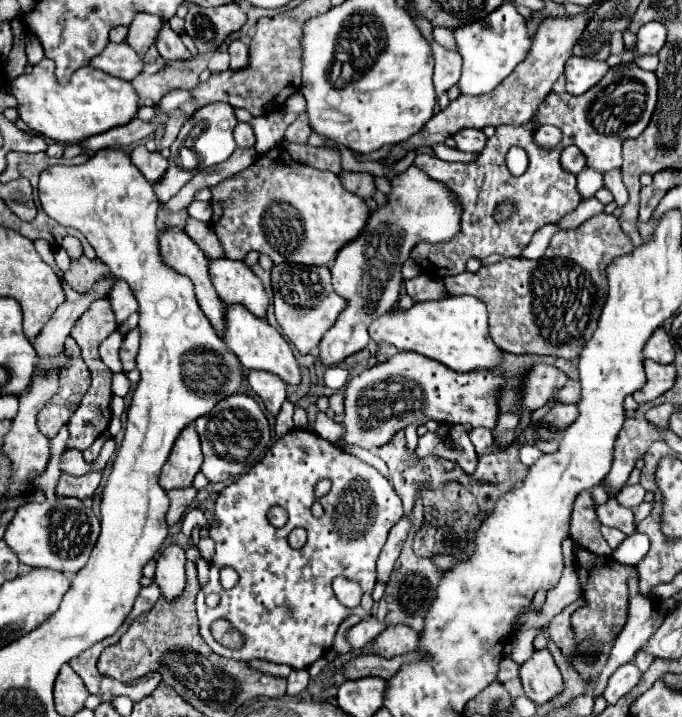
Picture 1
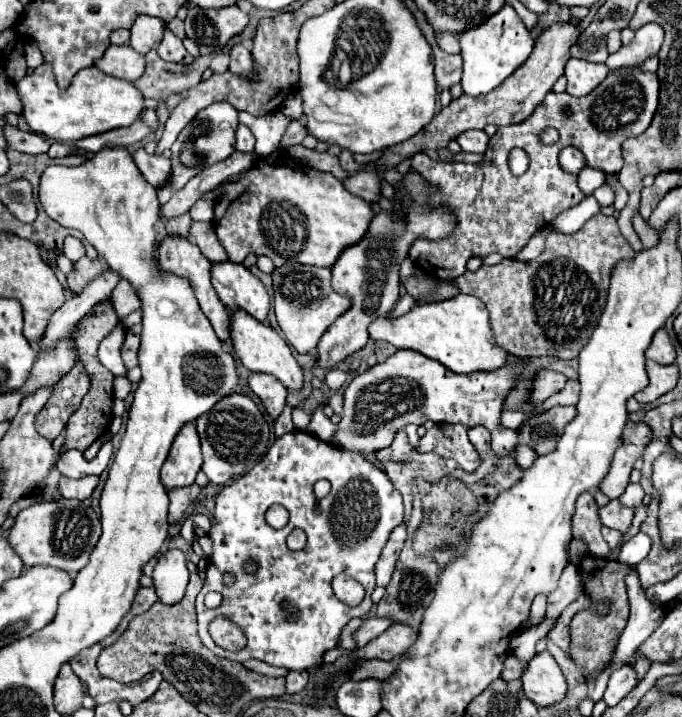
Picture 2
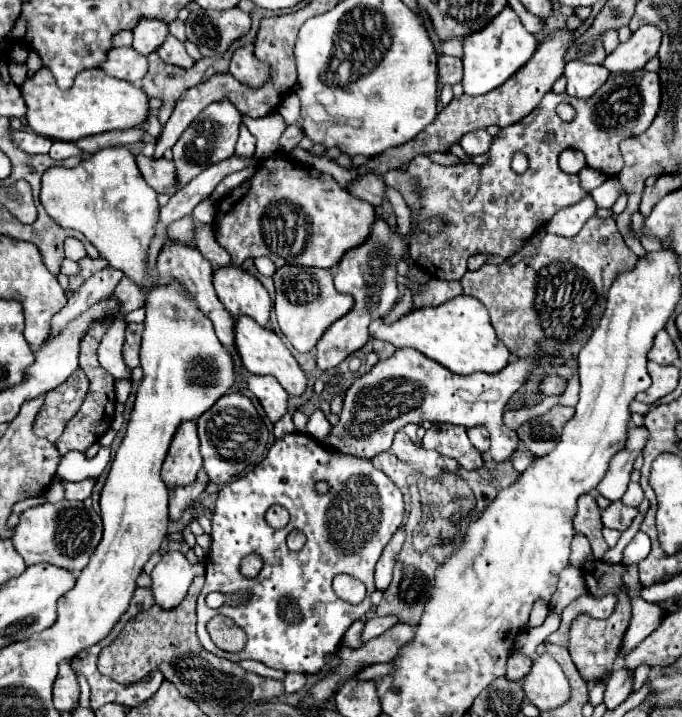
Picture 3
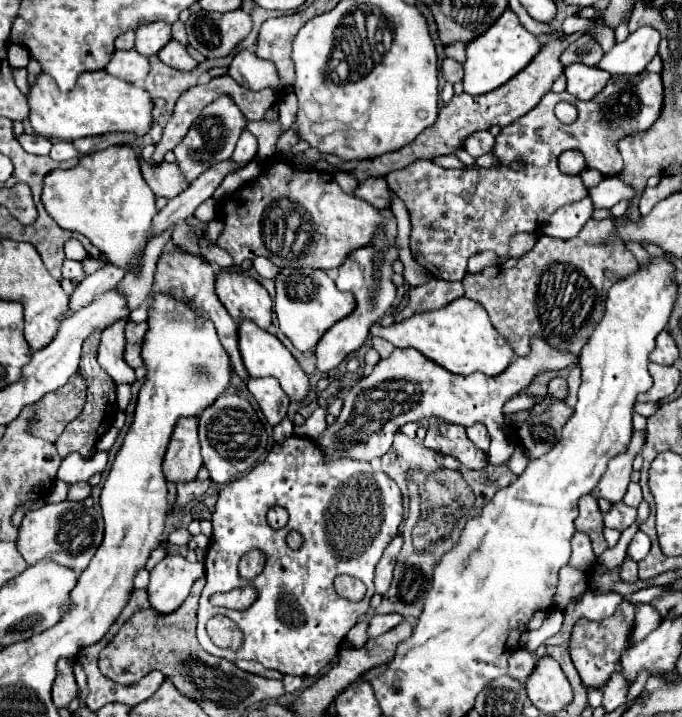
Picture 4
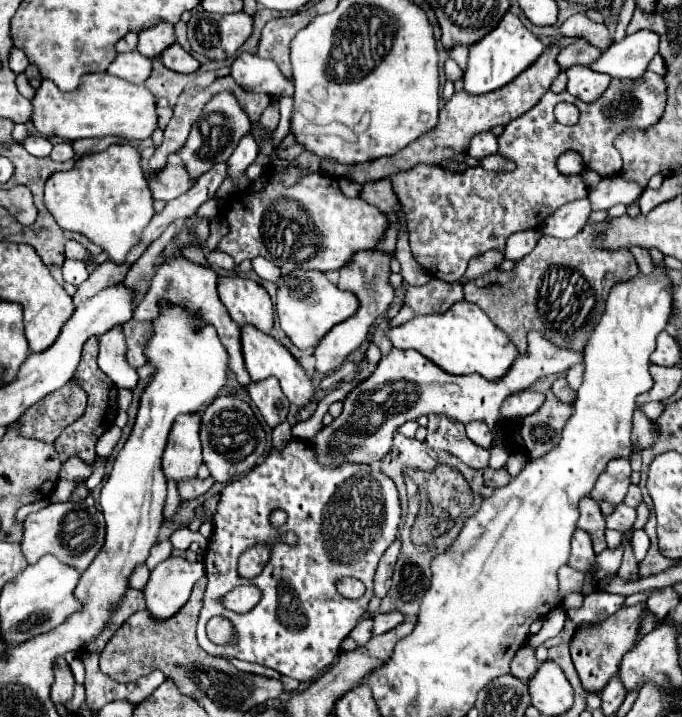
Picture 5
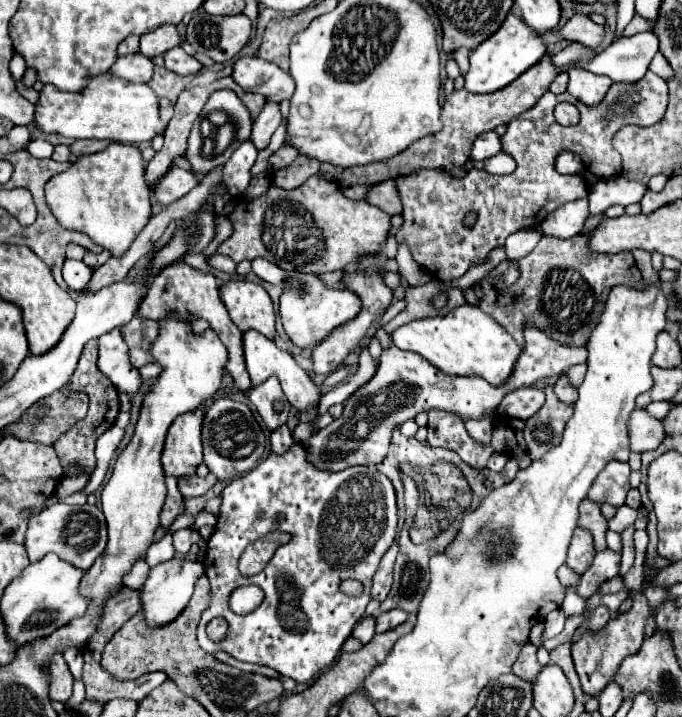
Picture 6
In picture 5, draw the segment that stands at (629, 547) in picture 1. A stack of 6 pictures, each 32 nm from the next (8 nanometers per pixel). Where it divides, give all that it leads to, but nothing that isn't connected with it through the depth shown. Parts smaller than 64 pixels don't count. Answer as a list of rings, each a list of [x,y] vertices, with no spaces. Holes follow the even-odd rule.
[[[636,530],[634,536],[632,536],[632,552],[634,552],[634,556],[636,556],[638,562],[644,560],[648,548],[650,548],[650,540],[648,540],[646,532],[644,530]]]

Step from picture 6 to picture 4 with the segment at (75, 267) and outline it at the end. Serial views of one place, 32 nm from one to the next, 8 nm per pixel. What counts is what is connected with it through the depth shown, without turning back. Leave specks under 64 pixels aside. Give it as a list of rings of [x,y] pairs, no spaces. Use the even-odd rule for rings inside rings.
[[[64,260],[64,266],[62,266],[62,276],[68,278],[68,280],[78,280],[84,276],[82,272],[82,266],[80,262],[72,262],[72,260]]]

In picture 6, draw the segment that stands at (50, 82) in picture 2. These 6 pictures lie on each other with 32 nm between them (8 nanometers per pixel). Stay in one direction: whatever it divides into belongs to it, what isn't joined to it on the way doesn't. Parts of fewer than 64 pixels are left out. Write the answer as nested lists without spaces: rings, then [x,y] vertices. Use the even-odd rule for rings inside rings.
[[[108,72],[92,76],[86,82],[88,86],[80,92],[60,92],[52,84],[44,84],[34,114],[38,130],[44,134],[60,134],[70,140],[110,138],[124,144],[146,142],[158,132],[164,132],[164,124],[158,118],[158,96],[146,84],[132,84]]]

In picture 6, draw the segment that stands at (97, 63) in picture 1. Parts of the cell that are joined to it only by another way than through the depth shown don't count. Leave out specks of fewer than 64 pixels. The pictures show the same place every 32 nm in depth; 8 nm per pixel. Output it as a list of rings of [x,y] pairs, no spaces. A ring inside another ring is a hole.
[[[140,52],[118,56],[118,60],[112,64],[110,74],[116,74],[128,82],[148,82],[152,78],[152,60],[146,58]]]

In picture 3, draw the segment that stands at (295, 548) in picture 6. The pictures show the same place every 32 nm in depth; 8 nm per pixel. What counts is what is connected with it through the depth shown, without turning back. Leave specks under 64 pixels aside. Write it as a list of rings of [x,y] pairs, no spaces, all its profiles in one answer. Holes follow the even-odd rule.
[[[292,432],[286,434],[284,438],[276,440],[272,448],[268,450],[266,458],[256,464],[248,474],[242,478],[226,484],[218,492],[214,516],[212,516],[212,550],[206,556],[206,584],[198,596],[198,638],[202,646],[210,652],[214,652],[220,658],[228,660],[260,660],[270,668],[280,668],[286,672],[304,672],[304,674],[316,674],[324,666],[324,656],[334,652],[340,646],[340,638],[346,632],[346,628],[368,614],[372,608],[370,594],[374,592],[374,566],[392,538],[392,532],[400,528],[404,518],[404,502],[402,502],[402,492],[396,488],[396,484],[370,460],[352,456],[352,454],[340,454],[332,452],[318,440],[314,440],[308,434],[302,432]],[[318,480],[326,480],[330,484],[328,494],[320,496],[314,490],[314,484]],[[272,504],[280,504],[290,512],[290,522],[282,530],[274,530],[266,524],[264,514]],[[294,528],[302,530],[306,534],[306,544],[300,552],[290,552],[286,546],[286,536]],[[256,554],[262,558],[262,572],[256,578],[246,578],[240,572],[240,562],[242,558]],[[336,574],[350,574],[364,582],[366,586],[366,598],[352,606],[344,600],[338,600],[338,596],[332,590],[332,578]],[[208,592],[222,592],[222,594],[236,594],[236,592],[246,592],[248,600],[240,604],[224,604],[216,610],[208,608],[204,598]],[[224,614],[232,618],[244,632],[246,632],[246,646],[240,652],[226,652],[220,650],[212,640],[208,640],[208,630],[206,622],[212,616]]]

